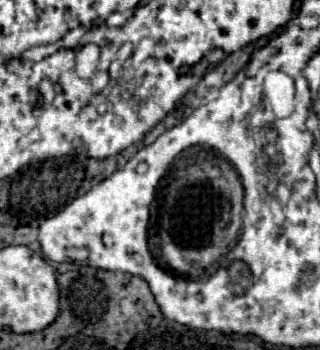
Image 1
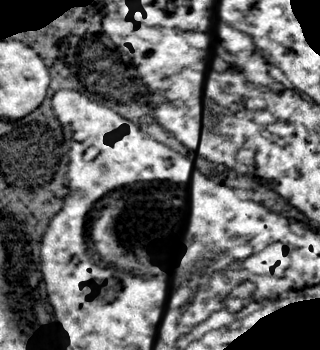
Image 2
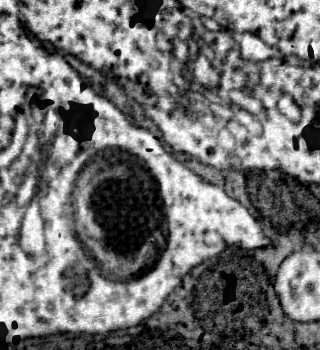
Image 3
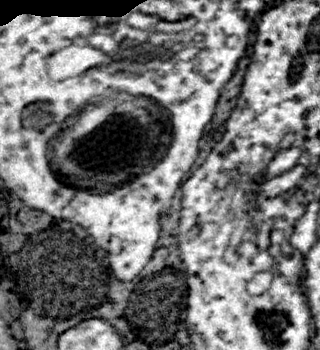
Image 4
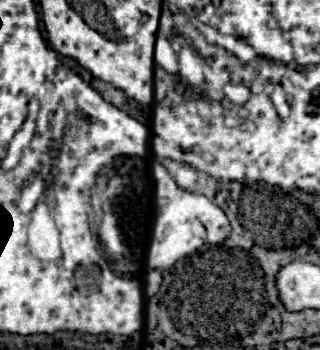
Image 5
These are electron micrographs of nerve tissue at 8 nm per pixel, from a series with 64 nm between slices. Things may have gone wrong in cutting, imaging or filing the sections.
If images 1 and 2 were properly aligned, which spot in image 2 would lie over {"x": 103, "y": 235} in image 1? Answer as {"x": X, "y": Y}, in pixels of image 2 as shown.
{"x": 92, "y": 146}

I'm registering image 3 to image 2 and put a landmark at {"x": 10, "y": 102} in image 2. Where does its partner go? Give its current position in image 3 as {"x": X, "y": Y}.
{"x": 285, "y": 293}

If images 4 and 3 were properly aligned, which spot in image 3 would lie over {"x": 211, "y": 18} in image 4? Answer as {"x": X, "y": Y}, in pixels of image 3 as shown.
{"x": 20, "y": 87}

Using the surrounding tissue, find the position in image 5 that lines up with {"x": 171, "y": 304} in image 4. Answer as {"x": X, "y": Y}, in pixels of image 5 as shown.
{"x": 272, "y": 196}

